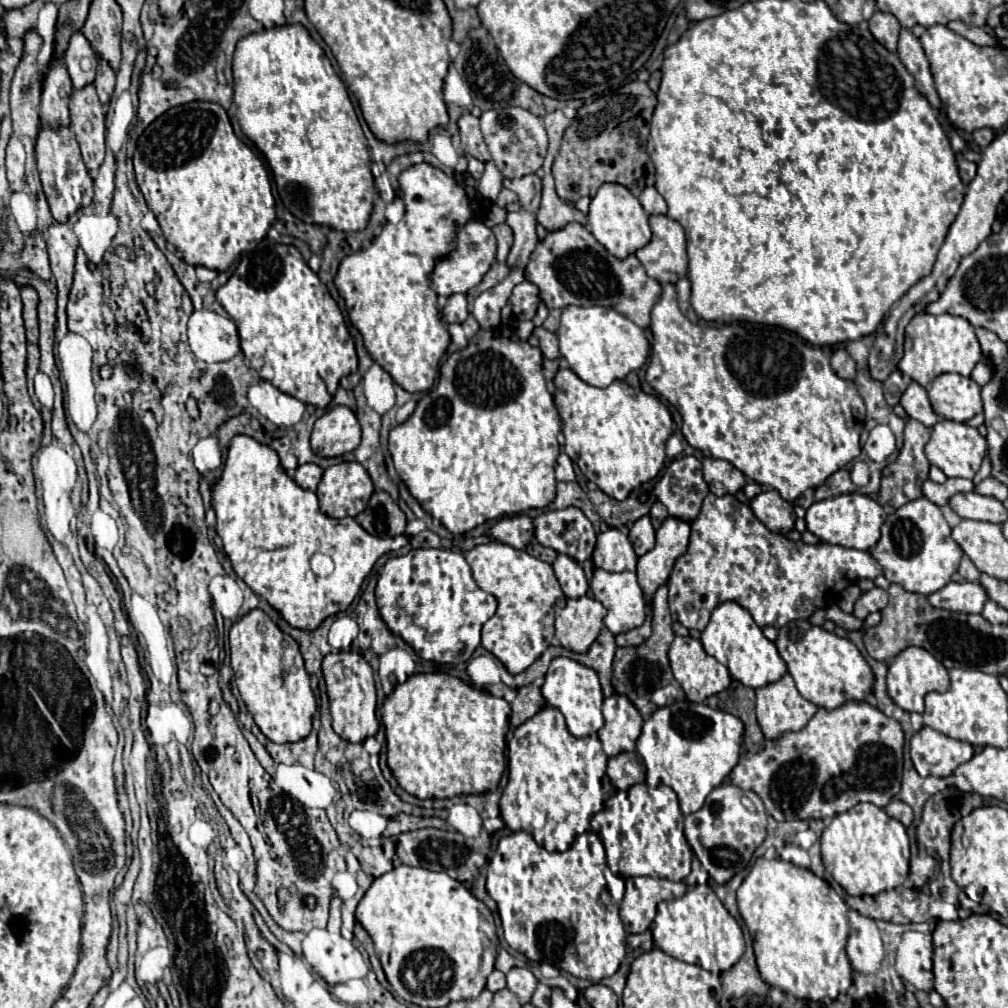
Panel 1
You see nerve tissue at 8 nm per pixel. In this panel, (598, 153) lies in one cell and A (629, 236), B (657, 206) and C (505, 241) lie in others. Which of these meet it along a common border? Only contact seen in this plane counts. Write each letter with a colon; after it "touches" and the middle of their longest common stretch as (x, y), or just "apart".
A: touches (619, 185)
B: touches (644, 189)
C: apart

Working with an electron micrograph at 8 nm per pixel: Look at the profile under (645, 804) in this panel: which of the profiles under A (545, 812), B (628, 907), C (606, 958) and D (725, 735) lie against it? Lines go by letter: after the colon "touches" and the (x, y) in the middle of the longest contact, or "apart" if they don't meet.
A: touches (599, 811)
B: touches (655, 877)
C: touches (604, 853)
D: touches (671, 789)

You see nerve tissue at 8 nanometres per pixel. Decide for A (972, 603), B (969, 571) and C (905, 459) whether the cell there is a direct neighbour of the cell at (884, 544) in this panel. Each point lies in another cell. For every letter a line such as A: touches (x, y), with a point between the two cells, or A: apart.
A: touches (938, 589)
B: touches (959, 562)
C: touches (909, 501)

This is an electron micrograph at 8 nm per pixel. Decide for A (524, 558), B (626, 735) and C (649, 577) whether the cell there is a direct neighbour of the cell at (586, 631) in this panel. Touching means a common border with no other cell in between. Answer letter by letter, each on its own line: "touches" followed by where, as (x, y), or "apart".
A: touches (554, 617)
B: apart
C: apart

